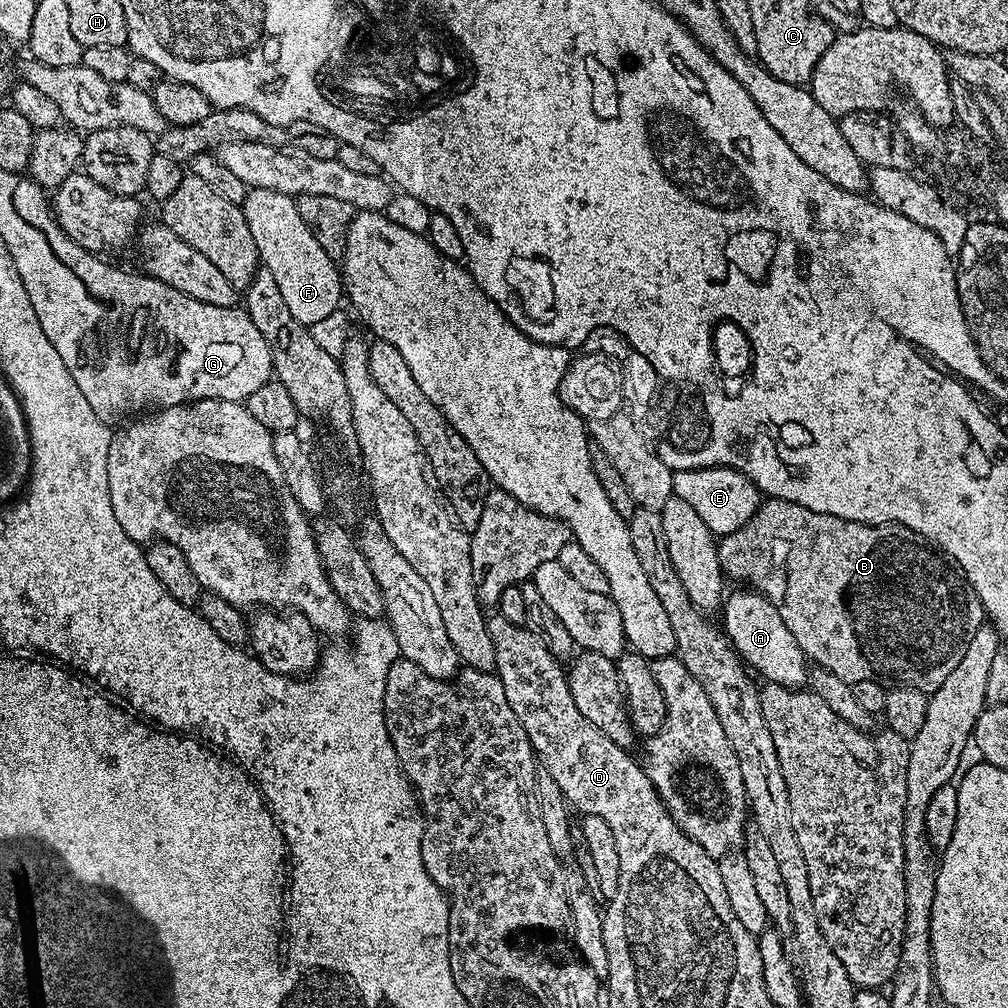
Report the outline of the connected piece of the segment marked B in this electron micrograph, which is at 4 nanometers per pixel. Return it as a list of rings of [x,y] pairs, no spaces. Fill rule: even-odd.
[[[765,499],[756,513],[740,529],[719,537],[716,553],[720,559],[720,571],[729,581],[745,580],[749,589],[755,590],[769,600],[778,610],[782,622],[786,622],[786,630],[794,634],[794,642],[804,651],[805,657],[813,665],[830,670],[830,674],[842,678],[842,682],[854,684],[876,680],[885,686],[913,688],[932,693],[946,682],[946,678],[958,666],[962,654],[966,654],[966,646],[970,646],[970,638],[985,623],[984,607],[978,594],[970,586],[959,564],[941,552],[936,545],[930,543],[922,534],[910,530],[901,524],[863,524],[846,518],[838,518],[834,514],[818,514],[818,510],[806,510],[806,506],[798,506],[798,502]]]

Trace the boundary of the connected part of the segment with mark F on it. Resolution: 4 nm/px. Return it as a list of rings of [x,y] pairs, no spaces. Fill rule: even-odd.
[[[249,188],[244,203],[242,205],[246,226],[250,226],[250,234],[254,238],[254,246],[260,255],[260,263],[270,274],[274,274],[274,279],[278,281],[278,291],[282,294],[282,302],[306,326],[318,322],[321,318],[327,318],[329,314],[334,314],[341,307],[342,300],[342,272],[334,261],[326,255],[326,250],[318,246],[318,238],[310,234],[310,226],[302,222],[298,214],[298,206],[293,197],[286,194],[278,194],[278,190],[264,190],[262,188]]]

